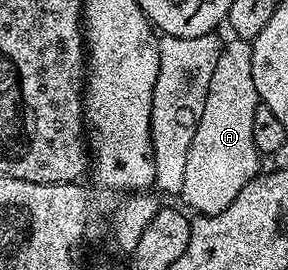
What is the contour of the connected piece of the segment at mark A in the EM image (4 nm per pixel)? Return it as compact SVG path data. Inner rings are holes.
M231 37L223 45L216 72L212 75L203 115L185 163L184 186L180 195L199 215L219 214L232 204L235 195L251 178L259 177L260 155L252 140L252 119L260 104L252 81L253 45L247 39Z

